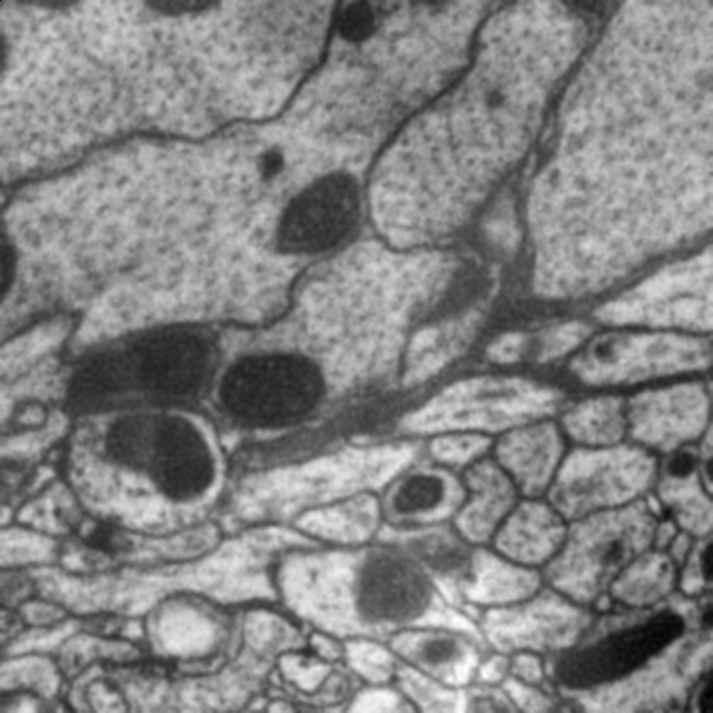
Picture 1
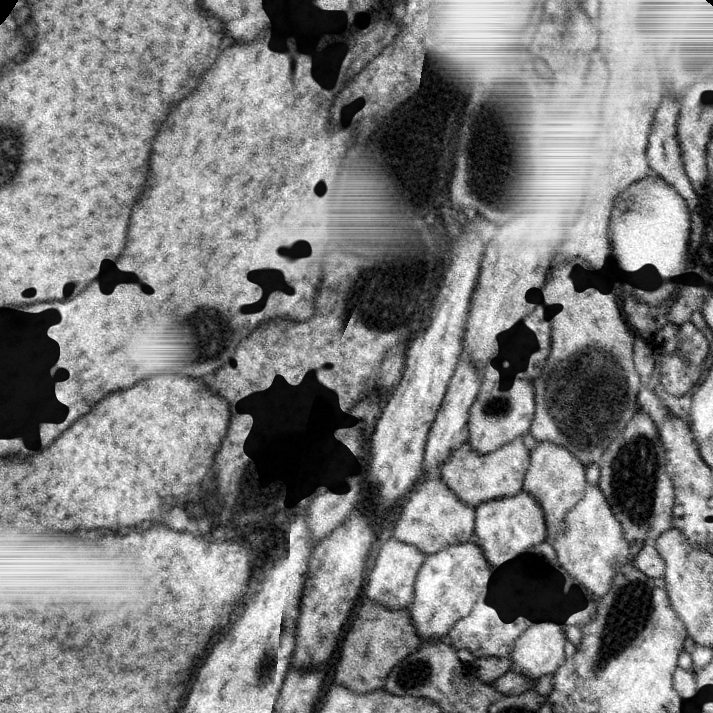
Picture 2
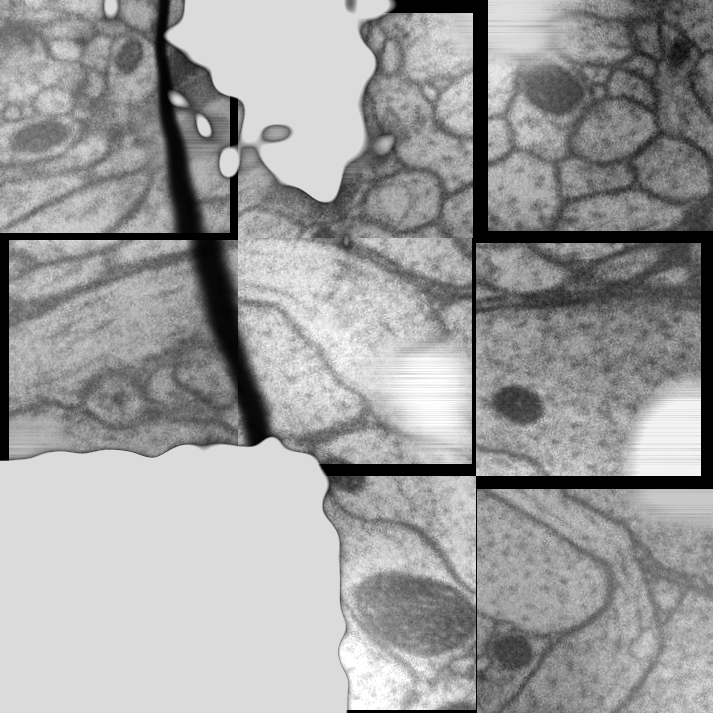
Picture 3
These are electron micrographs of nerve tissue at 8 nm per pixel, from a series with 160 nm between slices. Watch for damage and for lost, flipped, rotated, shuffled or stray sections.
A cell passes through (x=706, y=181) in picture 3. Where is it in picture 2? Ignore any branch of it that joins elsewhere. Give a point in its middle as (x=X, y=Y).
(x=378, y=638)

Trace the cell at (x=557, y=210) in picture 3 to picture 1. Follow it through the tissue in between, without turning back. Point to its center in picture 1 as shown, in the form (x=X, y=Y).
(x=531, y=454)

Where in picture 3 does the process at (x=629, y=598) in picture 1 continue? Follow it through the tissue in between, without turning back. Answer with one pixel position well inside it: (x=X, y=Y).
(x=586, y=40)

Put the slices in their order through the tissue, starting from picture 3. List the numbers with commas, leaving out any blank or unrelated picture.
3, 1, 2

